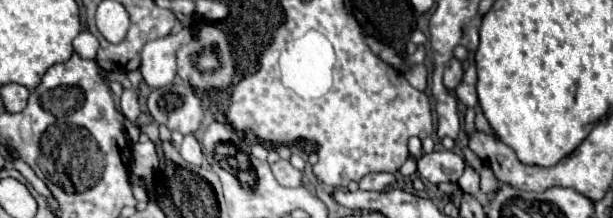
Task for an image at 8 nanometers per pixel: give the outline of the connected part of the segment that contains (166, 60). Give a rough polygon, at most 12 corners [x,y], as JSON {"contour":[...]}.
{"contour":[[180,33],[148,41],[140,73],[150,87],[176,75]]}

